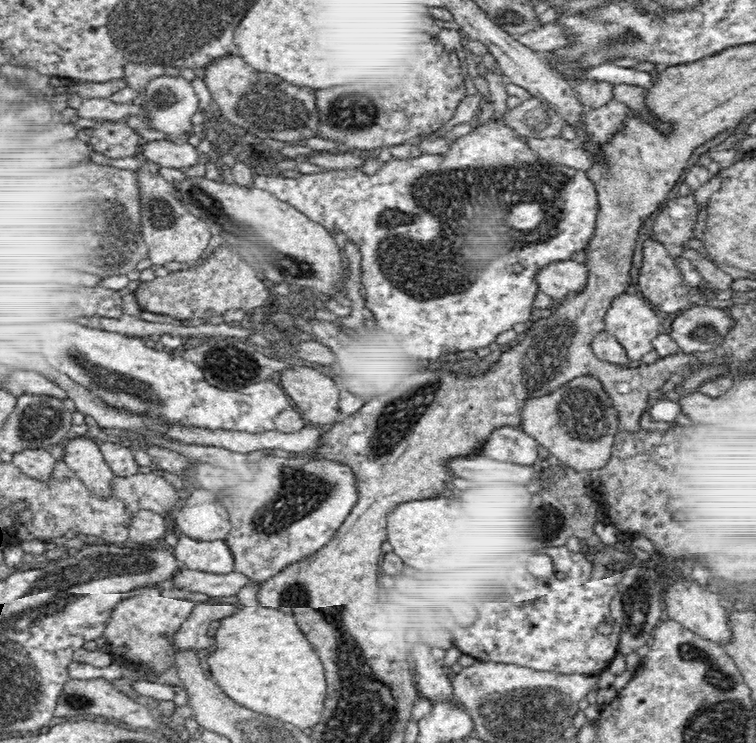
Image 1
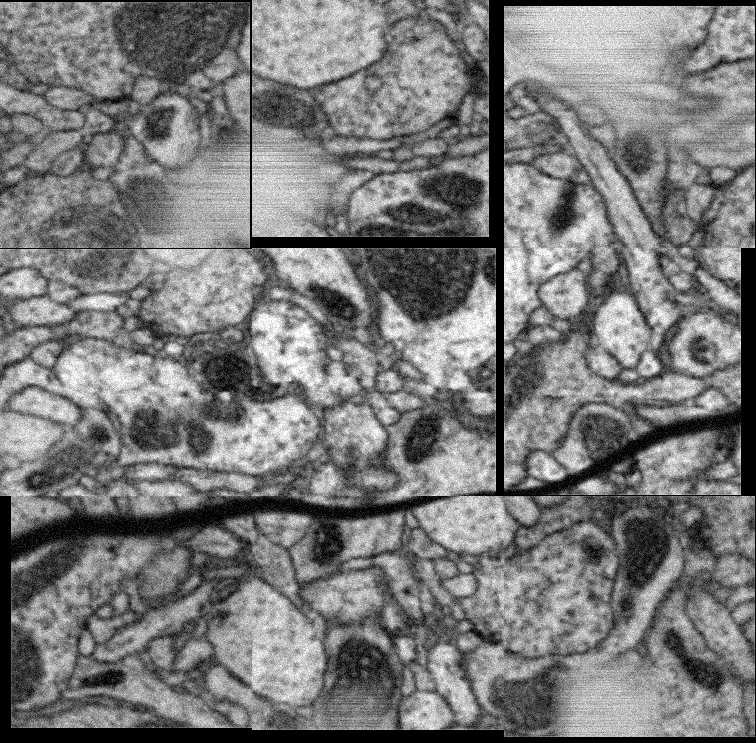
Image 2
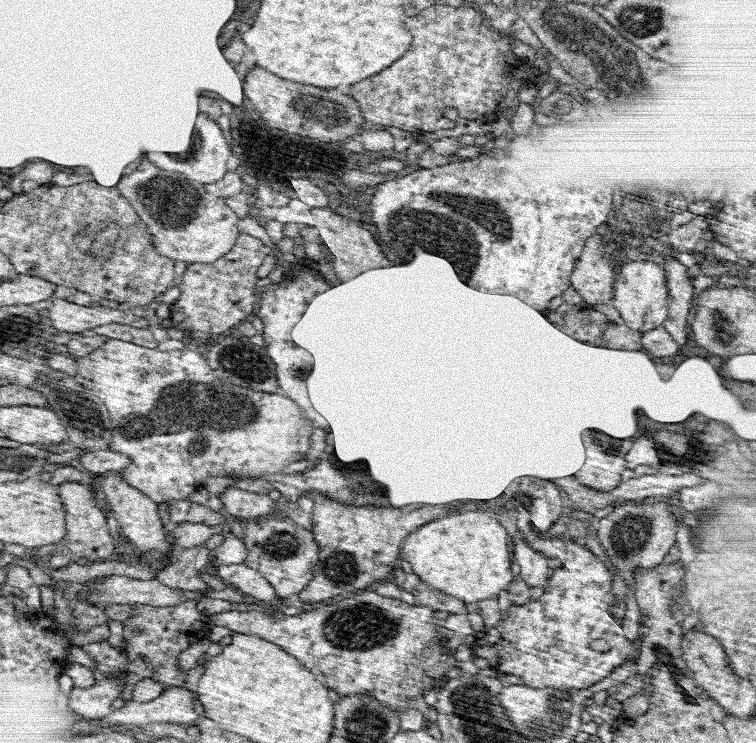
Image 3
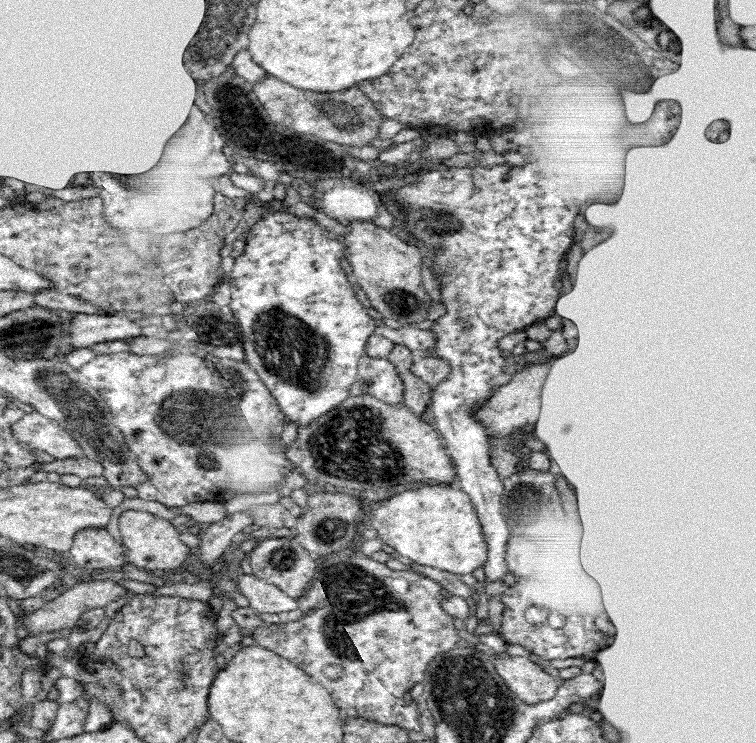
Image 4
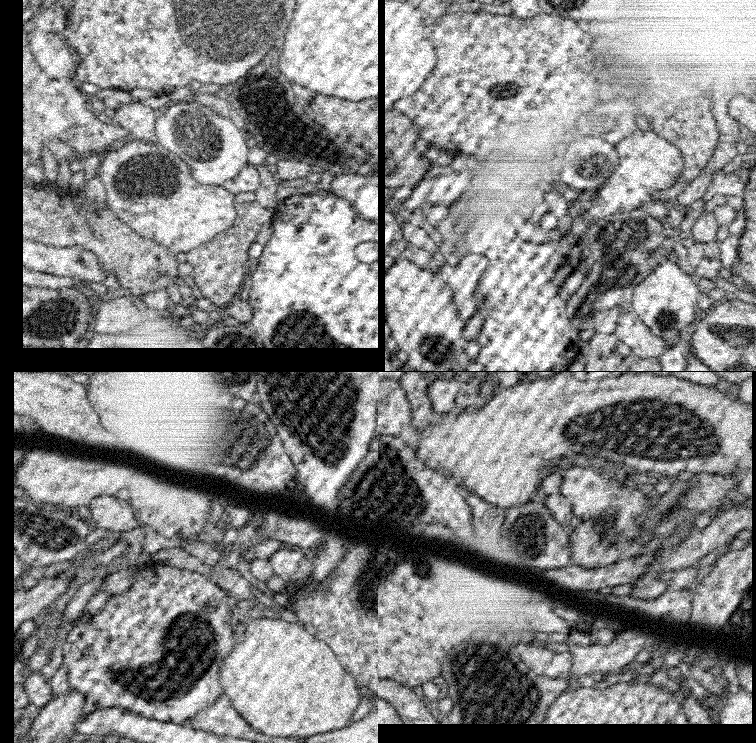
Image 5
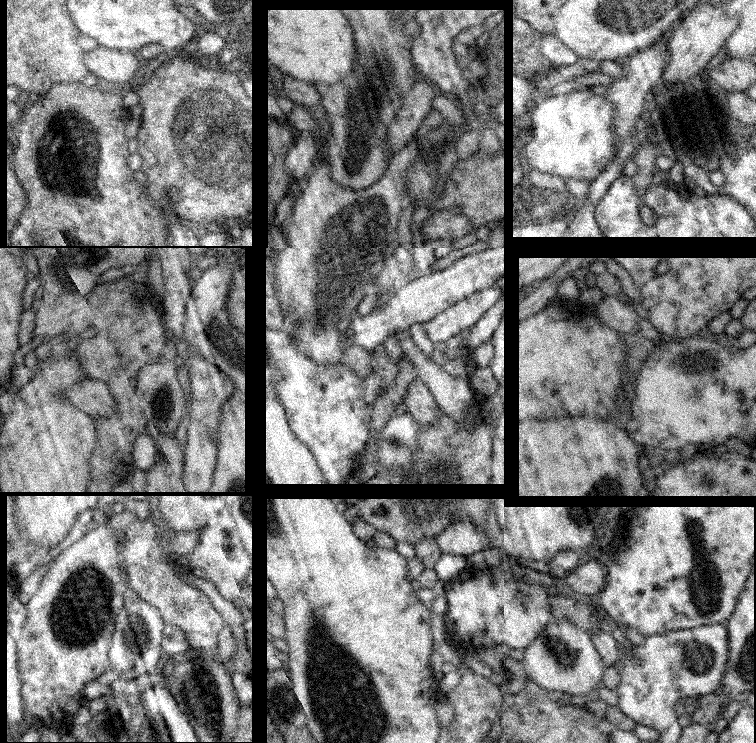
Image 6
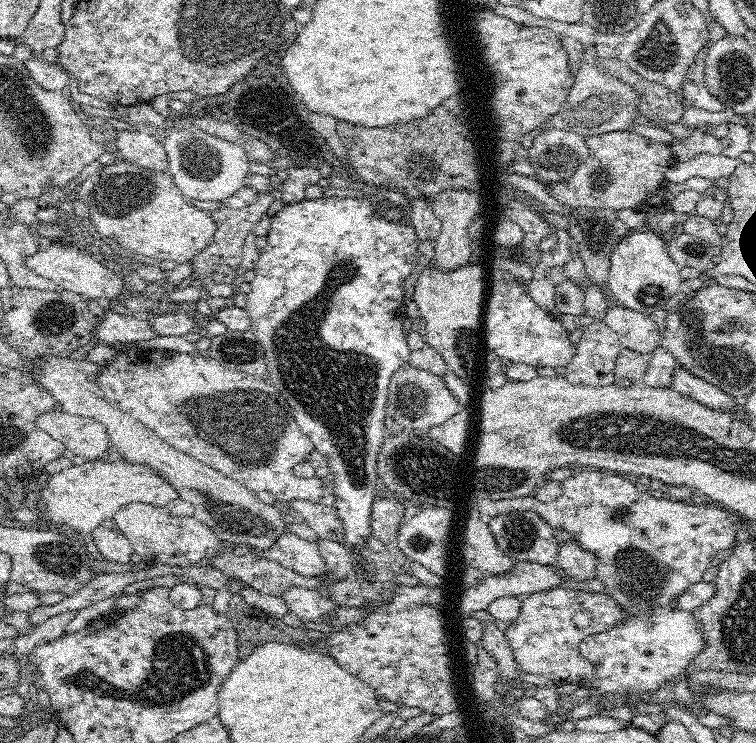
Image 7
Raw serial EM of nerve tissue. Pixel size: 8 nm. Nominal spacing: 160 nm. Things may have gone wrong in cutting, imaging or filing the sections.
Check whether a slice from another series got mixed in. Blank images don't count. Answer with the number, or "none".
6

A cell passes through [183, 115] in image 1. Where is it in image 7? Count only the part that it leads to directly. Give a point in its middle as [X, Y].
[207, 169]

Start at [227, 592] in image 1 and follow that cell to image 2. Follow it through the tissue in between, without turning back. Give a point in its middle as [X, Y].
[218, 542]

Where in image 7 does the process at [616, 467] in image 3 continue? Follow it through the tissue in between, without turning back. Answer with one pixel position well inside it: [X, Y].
[574, 566]

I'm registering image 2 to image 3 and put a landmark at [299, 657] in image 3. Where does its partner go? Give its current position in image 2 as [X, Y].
[300, 614]

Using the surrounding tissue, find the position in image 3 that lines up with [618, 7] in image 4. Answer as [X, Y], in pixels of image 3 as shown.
[620, 12]

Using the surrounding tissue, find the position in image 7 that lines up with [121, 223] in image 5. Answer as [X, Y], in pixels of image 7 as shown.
[108, 232]

